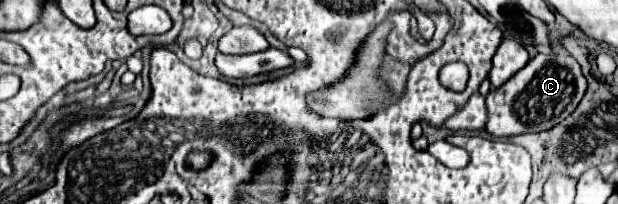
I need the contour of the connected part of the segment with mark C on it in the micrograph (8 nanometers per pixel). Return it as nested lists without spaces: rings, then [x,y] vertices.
[[[540,52],[530,62],[518,70],[514,78],[504,82],[500,88],[490,90],[486,96],[486,110],[488,110],[488,120],[486,120],[486,132],[492,136],[516,136],[516,134],[526,134],[526,132],[542,132],[550,130],[552,126],[560,124],[564,118],[568,118],[574,112],[574,106],[580,104],[582,96],[586,92],[586,78],[580,72],[580,64],[566,52]]]

